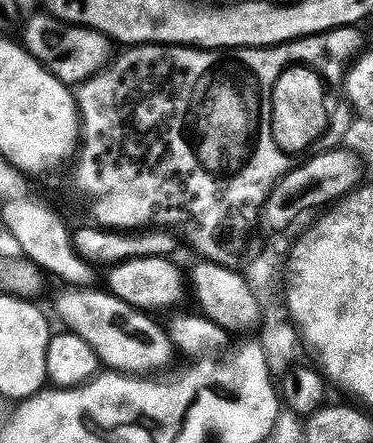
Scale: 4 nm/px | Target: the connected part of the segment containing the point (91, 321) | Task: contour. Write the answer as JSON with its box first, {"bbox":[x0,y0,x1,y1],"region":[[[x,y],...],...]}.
{"bbox":[57,286,175,377],"region":[[[92,286],[63,290],[65,292],[57,299],[57,315],[69,326],[66,328],[72,334],[83,337],[83,341],[95,349],[98,360],[108,370],[142,377],[164,372],[164,367],[175,356],[168,330],[153,320],[156,318],[127,305],[127,301],[109,294],[108,290],[97,290]]]}

